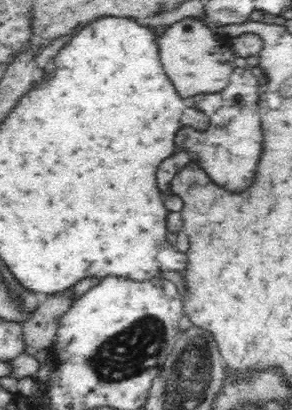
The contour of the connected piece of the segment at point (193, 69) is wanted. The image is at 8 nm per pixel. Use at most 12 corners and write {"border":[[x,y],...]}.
{"border":[[183,18],[156,40],[182,98],[220,92],[237,68],[229,37]]}

